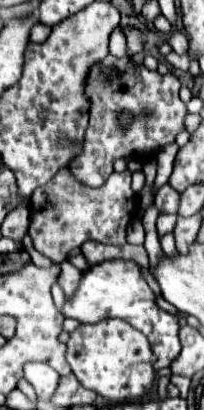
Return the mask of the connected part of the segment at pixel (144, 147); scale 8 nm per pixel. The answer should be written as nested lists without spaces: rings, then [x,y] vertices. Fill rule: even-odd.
[[[107,55],[101,63],[93,65],[85,89],[91,99],[89,127],[85,133],[83,155],[69,163],[73,175],[89,187],[101,187],[113,173],[113,161],[117,157],[149,157],[153,149],[159,151],[163,145],[173,143],[177,133],[185,131],[187,117],[187,107],[179,99],[179,87],[181,83],[173,73],[159,75],[145,65],[127,61],[127,57],[117,59]],[[123,109],[135,113],[135,121],[127,129],[121,129],[117,123],[117,113]],[[141,111],[149,113],[149,117],[141,117]]]

